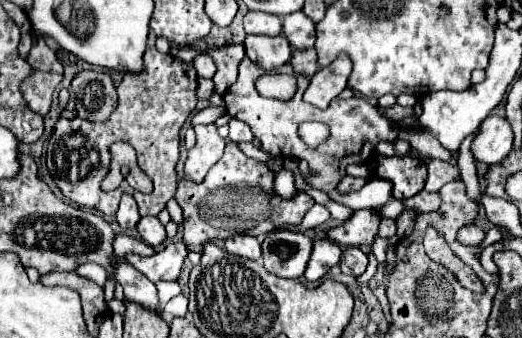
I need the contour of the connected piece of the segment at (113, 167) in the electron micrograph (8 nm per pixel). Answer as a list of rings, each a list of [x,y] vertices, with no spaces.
[[[117,141],[111,147],[111,165],[109,165],[109,173],[101,183],[103,191],[113,191],[117,189],[123,181],[127,181],[133,189],[141,191],[141,193],[151,193],[153,191],[153,183],[147,175],[143,175],[143,171],[137,165],[135,159],[135,151],[125,143],[125,141]]]

